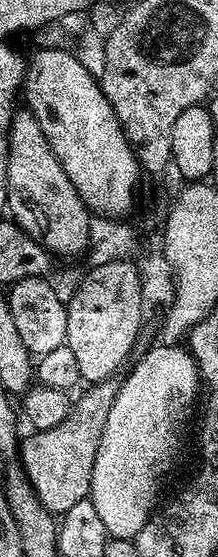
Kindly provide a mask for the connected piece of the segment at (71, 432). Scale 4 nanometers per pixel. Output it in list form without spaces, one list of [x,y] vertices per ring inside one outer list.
[[[103,378],[91,383],[90,388],[79,400],[73,401],[70,413],[56,426],[31,431],[31,436],[21,441],[20,444],[20,467],[26,474],[35,495],[51,514],[61,514],[68,510],[68,506],[76,506],[76,502],[87,499],[90,494],[90,483],[92,482],[92,466],[96,460],[100,438],[104,430],[104,422],[108,418],[108,410],[112,406],[114,396],[118,392],[119,385],[113,384],[113,379]]]

